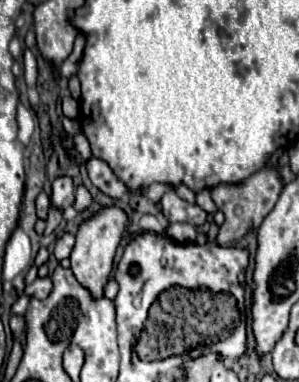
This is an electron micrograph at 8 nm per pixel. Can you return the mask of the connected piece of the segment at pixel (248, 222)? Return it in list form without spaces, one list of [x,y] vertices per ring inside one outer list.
[[[262,168],[242,184],[218,184],[218,188],[212,188],[214,204],[226,214],[226,220],[220,226],[216,242],[220,246],[238,246],[238,240],[244,234],[248,234],[248,230],[258,228],[264,216],[274,208],[280,190],[282,190],[282,182],[276,168]]]

